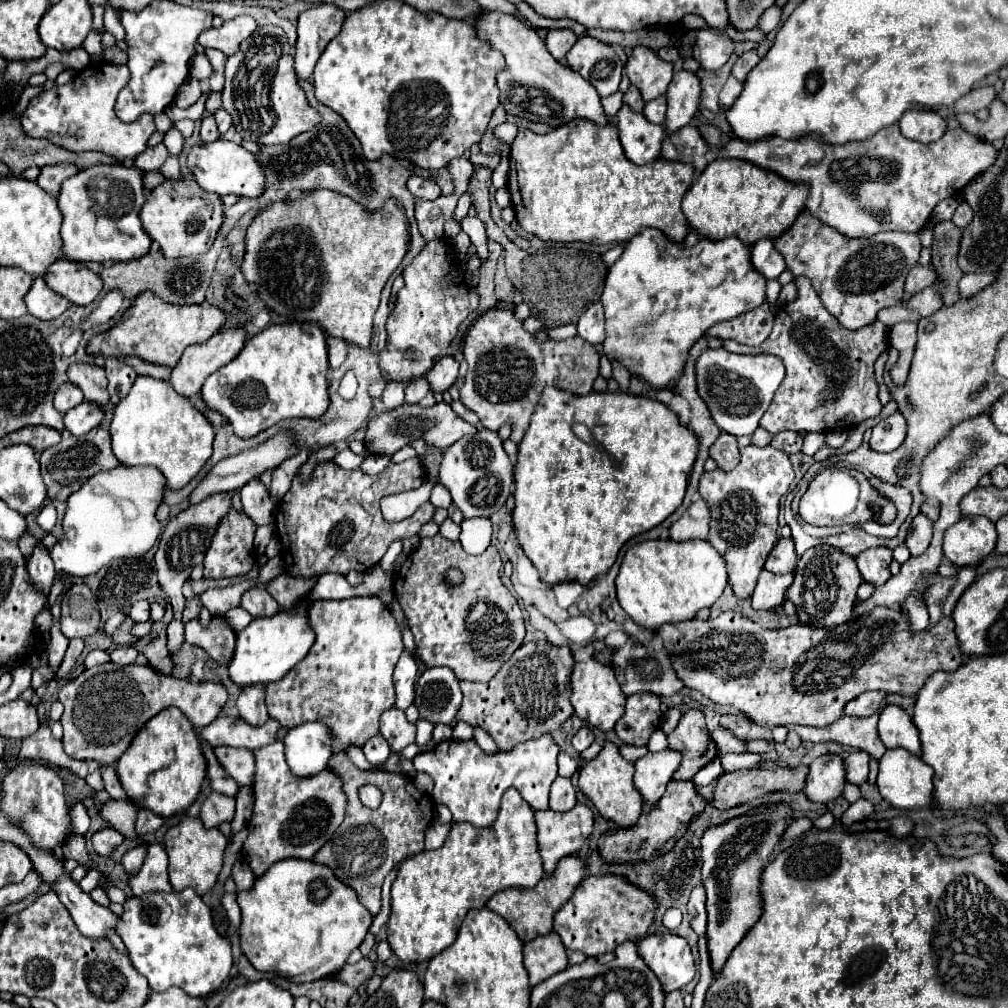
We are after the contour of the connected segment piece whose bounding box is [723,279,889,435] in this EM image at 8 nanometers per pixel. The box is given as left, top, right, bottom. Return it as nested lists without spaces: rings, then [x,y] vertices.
[[[795,279],[799,297],[787,305],[777,317],[771,335],[759,347],[745,347],[735,341],[723,341],[723,349],[741,355],[777,355],[787,375],[775,391],[773,403],[761,419],[769,433],[825,433],[831,429],[851,429],[865,419],[881,413],[877,399],[879,385],[875,381],[875,361],[889,347],[889,327],[881,321],[865,325],[857,331],[845,329],[823,307],[811,283]]]

